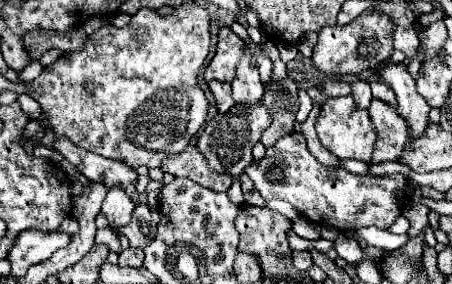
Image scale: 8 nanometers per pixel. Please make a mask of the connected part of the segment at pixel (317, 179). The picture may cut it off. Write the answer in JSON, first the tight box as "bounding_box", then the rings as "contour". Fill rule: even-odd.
{"bounding_box":[245,134,407,232],"contour":[[[301,134],[279,138],[265,150],[265,156],[259,162],[253,160],[251,166],[245,168],[245,174],[253,180],[255,188],[265,200],[287,200],[309,222],[331,226],[341,232],[353,232],[365,226],[389,228],[401,214],[401,208],[407,200],[403,190],[407,180],[401,174],[381,178],[369,174],[351,174],[343,168],[327,168],[311,156]]]}

